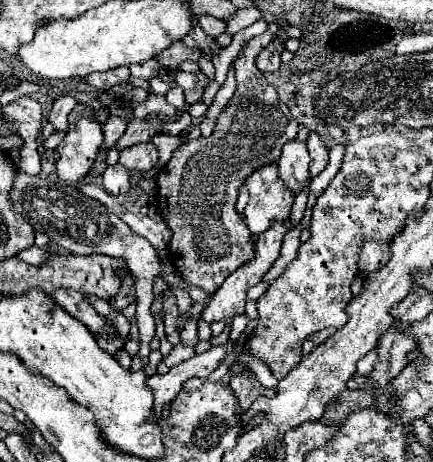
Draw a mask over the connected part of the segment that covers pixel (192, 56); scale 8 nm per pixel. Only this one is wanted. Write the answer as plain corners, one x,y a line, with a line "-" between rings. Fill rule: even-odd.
176,41
176,43
172,43
172,47
168,47
166,51
162,51
162,53
156,55
154,59
158,59
164,69
176,71
184,61
194,61
194,63
196,63
196,61
200,59
200,55
202,55
202,51
184,47
182,41

